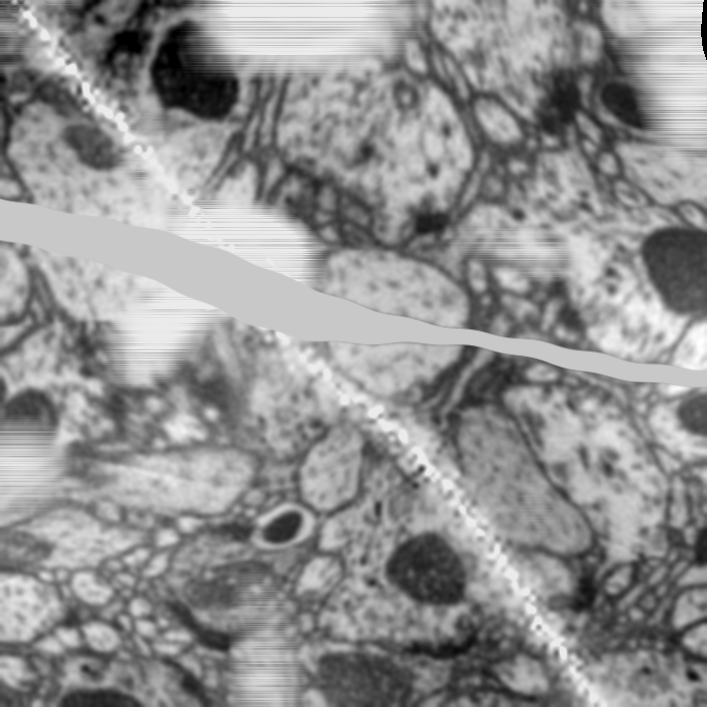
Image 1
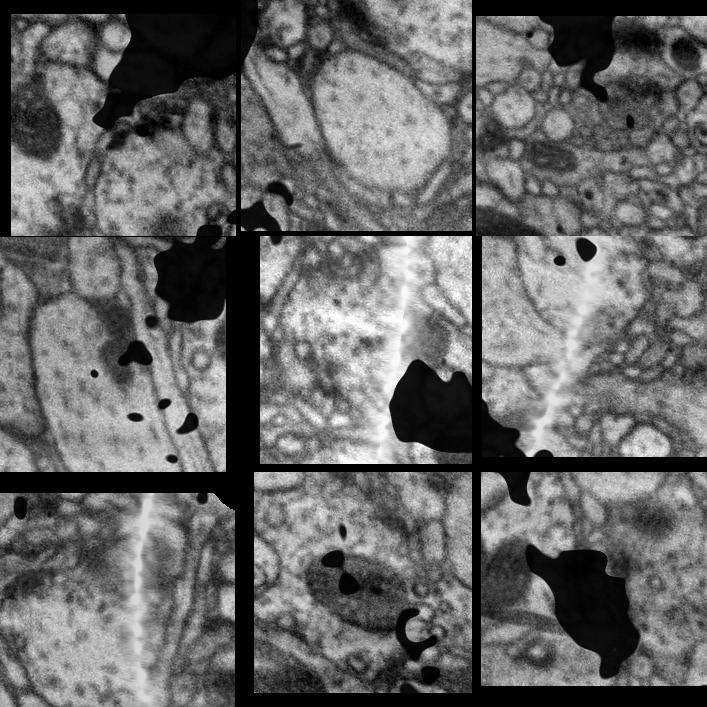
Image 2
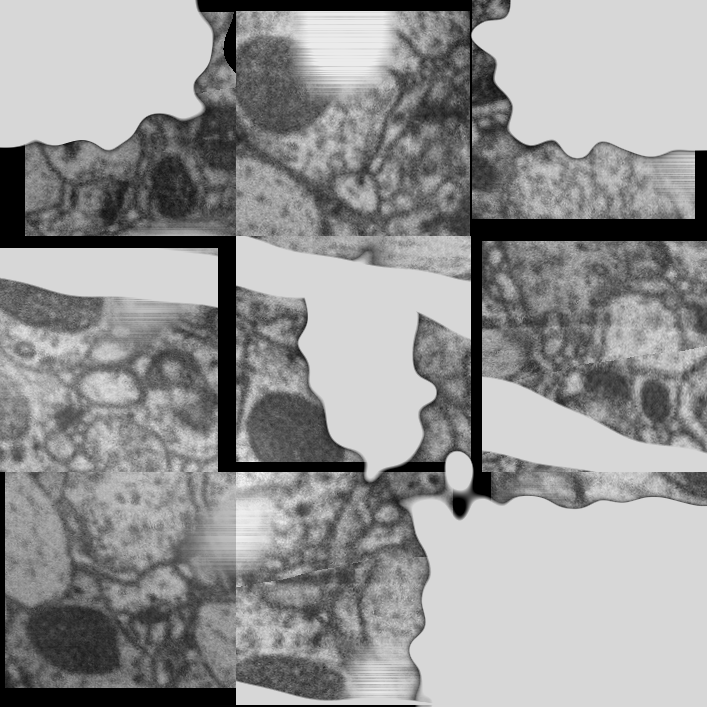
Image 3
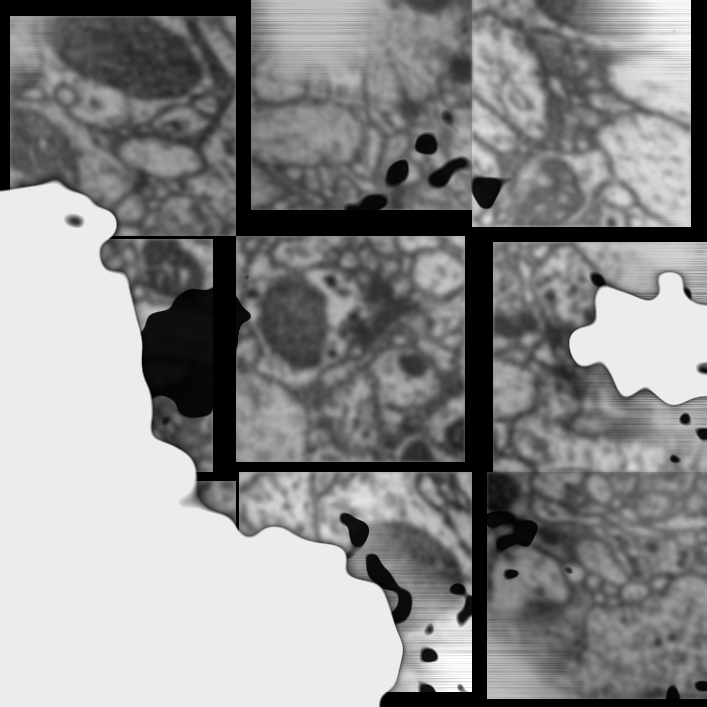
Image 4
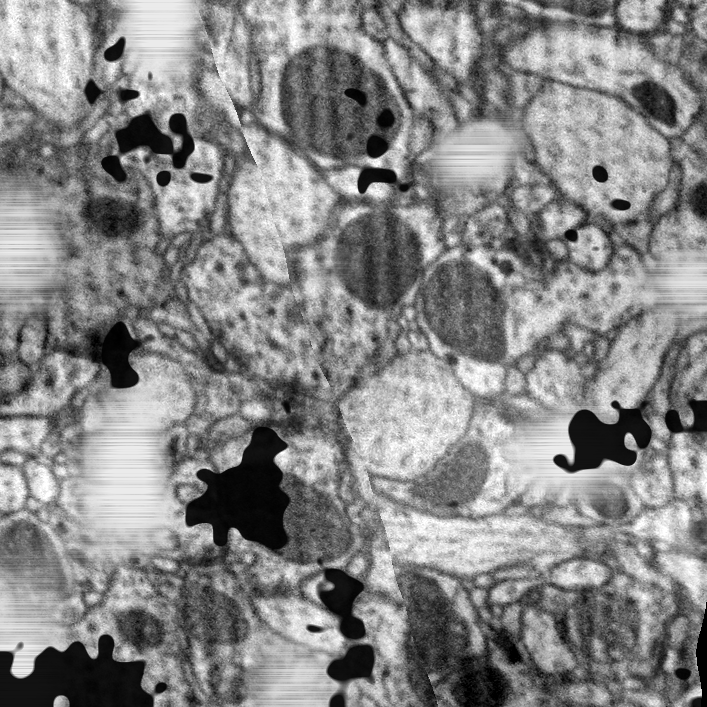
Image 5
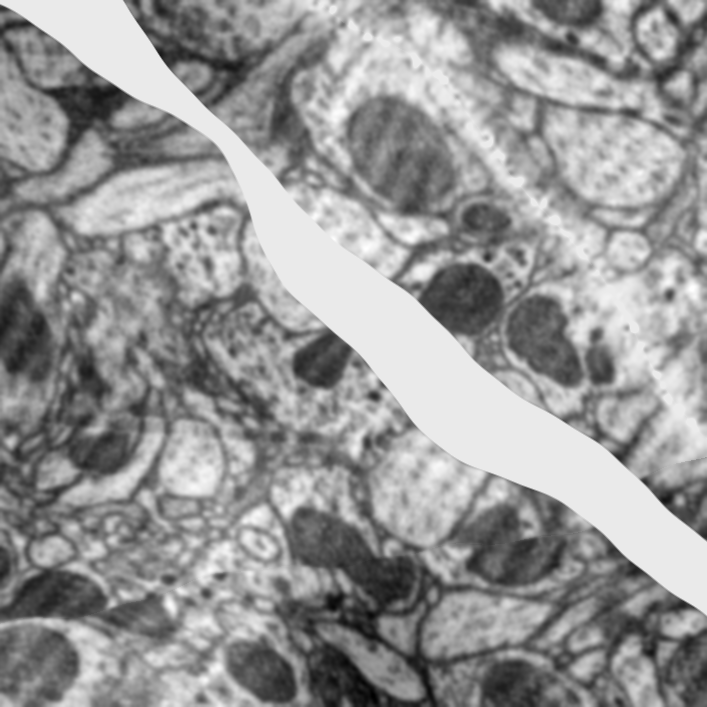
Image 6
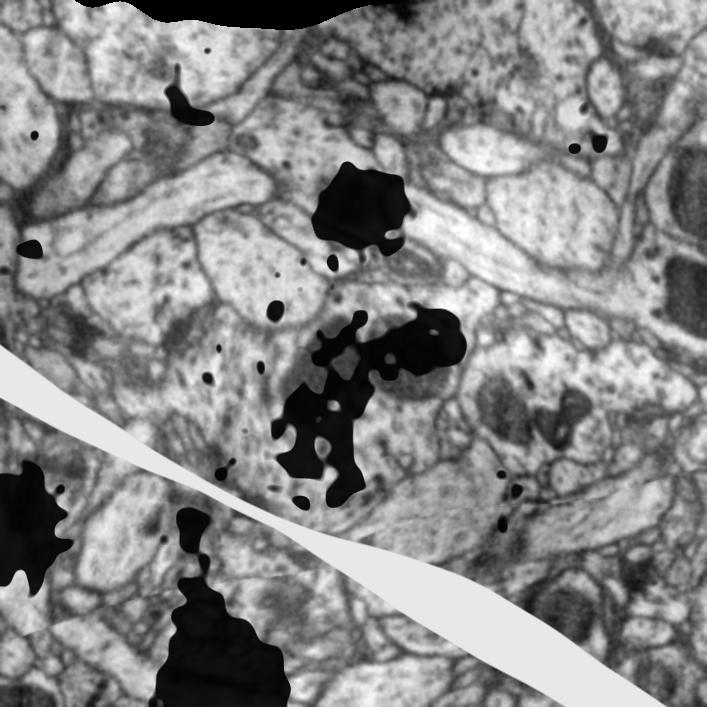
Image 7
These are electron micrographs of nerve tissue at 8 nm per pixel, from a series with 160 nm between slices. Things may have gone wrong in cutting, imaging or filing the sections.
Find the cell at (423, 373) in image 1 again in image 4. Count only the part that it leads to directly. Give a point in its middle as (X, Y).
(641, 247)

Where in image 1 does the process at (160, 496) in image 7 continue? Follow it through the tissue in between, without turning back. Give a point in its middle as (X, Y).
(333, 467)

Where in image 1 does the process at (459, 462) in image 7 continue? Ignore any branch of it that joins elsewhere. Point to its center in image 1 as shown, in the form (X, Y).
(507, 486)

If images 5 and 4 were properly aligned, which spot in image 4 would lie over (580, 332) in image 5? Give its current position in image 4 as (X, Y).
(420, 336)

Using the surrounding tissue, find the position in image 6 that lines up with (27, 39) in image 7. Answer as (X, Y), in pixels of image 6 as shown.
(18, 38)

